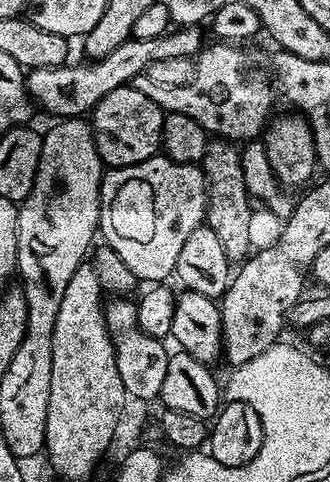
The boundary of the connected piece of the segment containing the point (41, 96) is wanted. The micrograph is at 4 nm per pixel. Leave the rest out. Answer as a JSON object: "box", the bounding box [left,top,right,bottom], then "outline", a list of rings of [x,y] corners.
{"box":[27,26,200,117],"outline":[[[199,26],[180,27],[169,30],[168,34],[149,39],[128,39],[114,53],[107,57],[83,61],[84,63],[69,62],[62,67],[34,67],[27,72],[29,96],[37,108],[45,107],[52,117],[84,117],[91,112],[93,107],[119,87],[131,84],[133,77],[143,75],[154,61],[163,61],[165,57],[186,57],[192,59],[200,54]]]}

